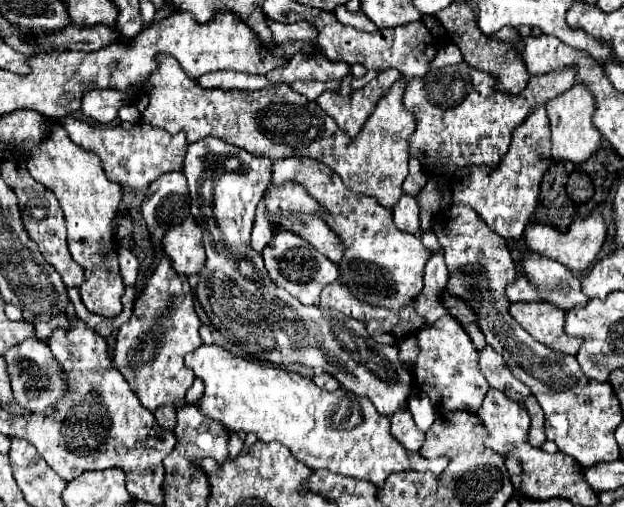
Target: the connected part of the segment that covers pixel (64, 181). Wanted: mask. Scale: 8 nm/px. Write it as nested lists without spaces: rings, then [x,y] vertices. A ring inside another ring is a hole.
[[[50,121],[44,143],[28,153],[26,169],[38,183],[44,183],[56,195],[68,225],[70,255],[86,271],[92,271],[92,275],[86,275],[86,281],[78,289],[82,303],[90,313],[102,317],[118,315],[122,311],[120,297],[124,293],[124,283],[118,273],[116,243],[110,235],[110,221],[118,211],[122,187],[104,177],[100,159],[94,153],[88,153],[86,149],[80,149],[80,145],[74,145],[70,141],[60,121]]]

